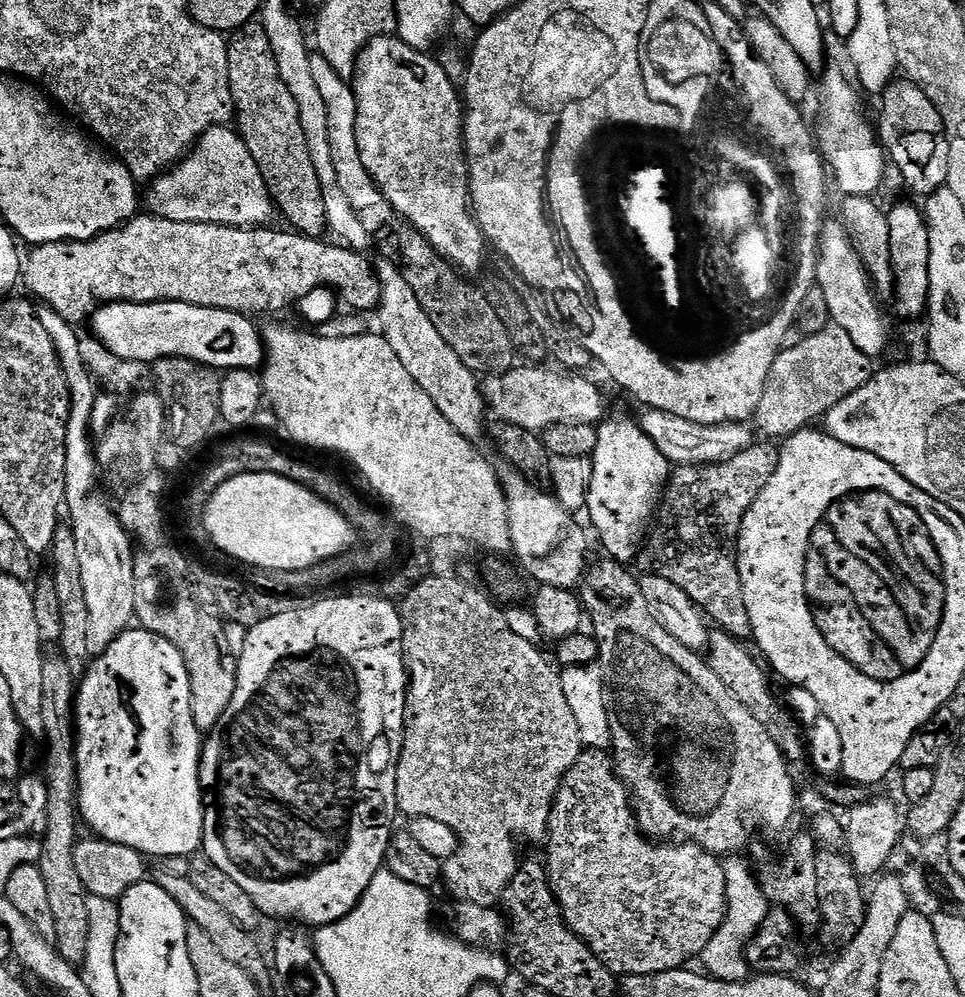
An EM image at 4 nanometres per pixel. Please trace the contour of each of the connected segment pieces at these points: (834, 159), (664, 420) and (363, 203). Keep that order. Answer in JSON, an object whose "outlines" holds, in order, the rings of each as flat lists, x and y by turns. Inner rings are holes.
{"outlines":[[[835,66,829,67,824,74,824,121,820,124,820,136,818,132,822,159,844,196,872,196,872,180,879,181,882,176,882,152,877,144,877,133,864,117,864,104,856,93,857,85]],[[648,410,643,414,645,416,639,417,638,420,641,431,648,436,652,445,667,458,669,465,672,466,717,464,746,450,754,442,753,429,744,422,739,424,695,424,686,418,678,418,655,410]],[[316,54,312,56,312,70,314,72,314,83,318,85,318,91,322,94,322,99,326,101,328,111,328,121,330,122,330,146,334,154,334,170,338,174,338,186,342,186,342,191,346,198,350,198,350,206,357,210,364,208,381,207,382,197,380,188,370,178,366,166,362,166,362,154,358,150,358,138,356,137,356,94,353,85,347,80,343,80,322,58]]]}

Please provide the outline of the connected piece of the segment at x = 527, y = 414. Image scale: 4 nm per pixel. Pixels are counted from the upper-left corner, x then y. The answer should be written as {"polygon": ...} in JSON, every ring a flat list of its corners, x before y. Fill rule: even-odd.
{"polygon":[[513,367,511,372,492,374,483,381,482,393,497,421,522,426,537,434,558,422,595,425,605,419,604,396,584,374,569,374,552,368]]}

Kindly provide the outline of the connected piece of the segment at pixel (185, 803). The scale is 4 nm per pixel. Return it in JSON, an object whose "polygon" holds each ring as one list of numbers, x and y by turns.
{"polygon":[[128,628,100,656,89,663,78,684,76,694,76,718,74,749,76,748,76,802,78,816,93,828,95,835,101,840,118,842,122,846,130,846,138,850,145,858,163,858,166,856,193,857,201,851,204,838,204,793,200,791,200,750,202,733,194,726,194,714,190,714,190,678,186,670,186,662,182,662,182,654,173,644,166,642,145,628]]}

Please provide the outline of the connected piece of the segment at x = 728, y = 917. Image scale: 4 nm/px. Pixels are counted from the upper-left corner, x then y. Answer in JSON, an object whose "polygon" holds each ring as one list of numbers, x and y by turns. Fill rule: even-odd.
{"polygon":[[729,853,721,861,723,873,726,874,727,909,718,930,700,955,703,969,716,980,743,981,749,977,747,943,764,924,766,914,772,907,760,888,759,879,753,871,750,872,750,866,744,858,741,853]]}

